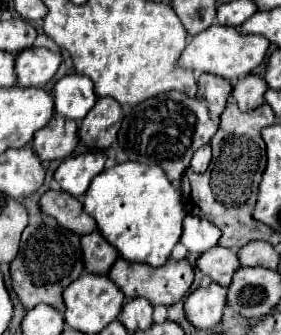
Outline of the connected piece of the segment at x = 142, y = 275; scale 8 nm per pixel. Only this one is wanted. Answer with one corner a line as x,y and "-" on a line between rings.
119,258
115,262
115,266
109,270
107,276
117,284
117,288
125,294
127,300
131,300
131,298
145,298
153,306
157,306
157,304
171,306
171,304
179,302
187,294
189,286
193,284
193,268
191,268
191,264
187,260
179,260
177,262
177,260
171,260
171,258
169,258
169,262
165,262
159,268
151,268
151,266
137,264
137,262
129,264
127,260

